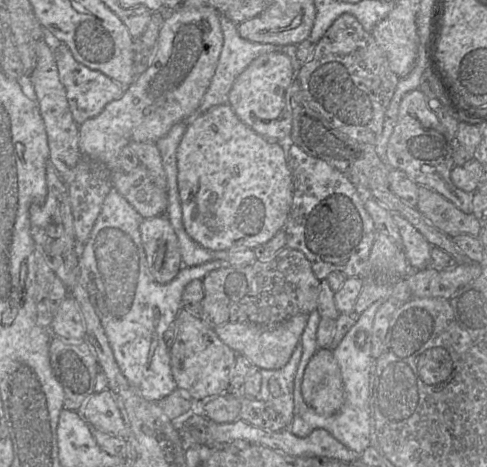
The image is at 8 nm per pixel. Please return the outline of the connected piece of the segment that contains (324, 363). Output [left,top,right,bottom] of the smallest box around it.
[300,347,344,415]

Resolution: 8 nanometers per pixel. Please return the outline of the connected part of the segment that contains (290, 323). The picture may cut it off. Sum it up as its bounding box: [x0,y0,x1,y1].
[214,314,308,369]

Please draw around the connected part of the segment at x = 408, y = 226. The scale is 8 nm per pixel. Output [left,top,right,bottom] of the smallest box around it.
[393,213,433,270]

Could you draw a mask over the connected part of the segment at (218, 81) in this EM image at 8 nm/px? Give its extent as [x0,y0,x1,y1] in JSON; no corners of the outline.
[199,17,300,114]

